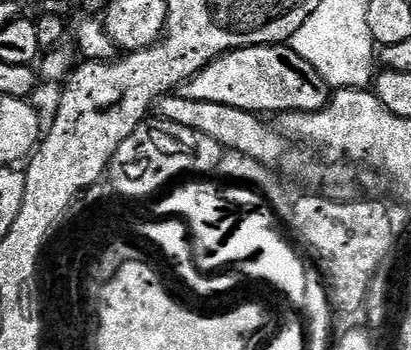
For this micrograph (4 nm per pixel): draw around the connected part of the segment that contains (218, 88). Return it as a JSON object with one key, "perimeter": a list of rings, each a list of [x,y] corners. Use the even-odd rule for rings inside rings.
{"perimeter":[[[289,44],[281,45],[253,45],[247,49],[232,49],[223,57],[218,57],[208,67],[187,81],[180,90],[181,96],[188,99],[200,99],[204,103],[224,103],[224,107],[240,107],[240,111],[270,115],[266,113],[315,113],[330,102],[332,90],[324,79],[320,79],[320,71],[316,71],[314,63],[308,63],[296,55],[296,51]]]}

